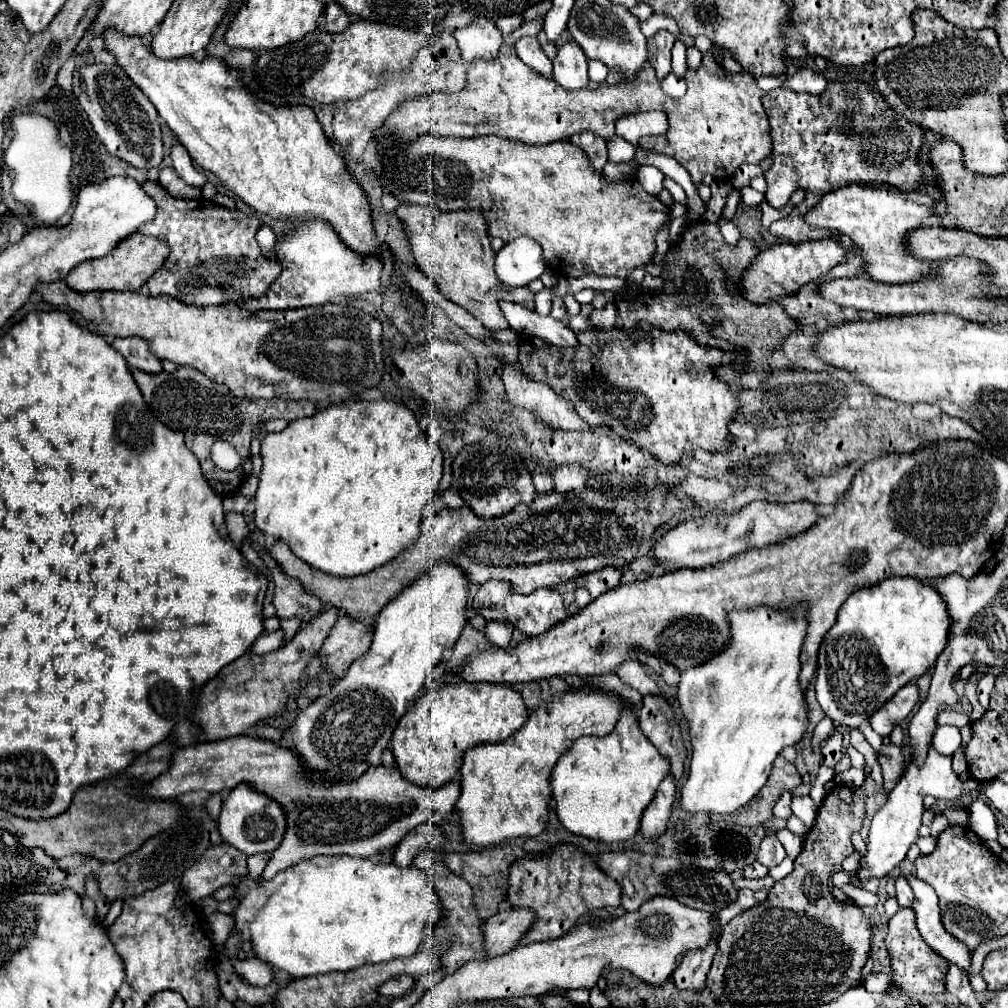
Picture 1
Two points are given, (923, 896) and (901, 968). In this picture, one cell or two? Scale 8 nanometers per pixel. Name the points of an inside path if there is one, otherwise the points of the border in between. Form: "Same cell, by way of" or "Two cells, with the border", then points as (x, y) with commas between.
Two cells, with the border (912, 907), (912, 910), (915, 912), (915, 923), (919, 935), (922, 936), (924, 942), (932, 950), (935, 950), (943, 959), (950, 963)

